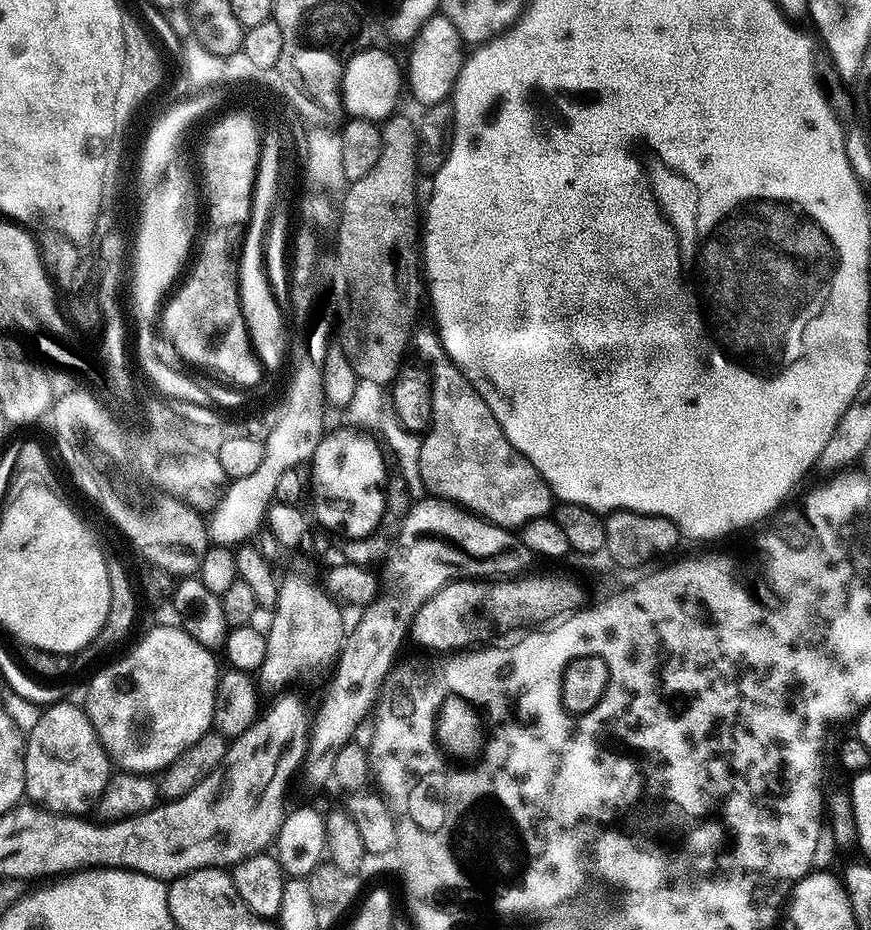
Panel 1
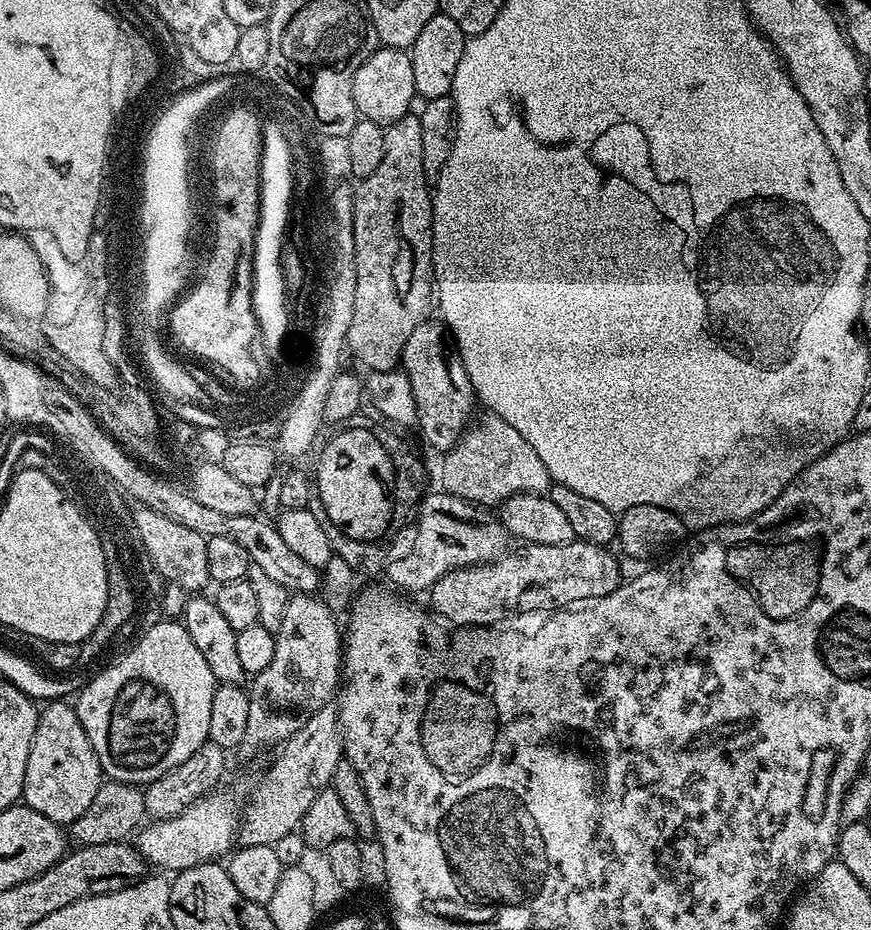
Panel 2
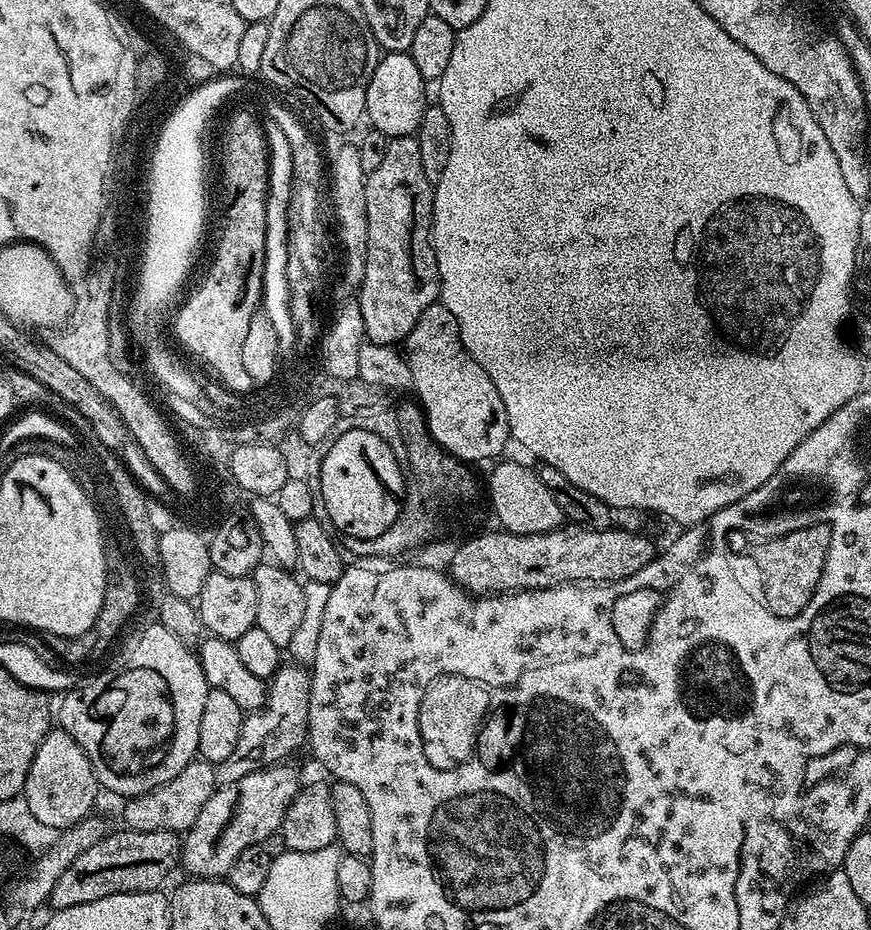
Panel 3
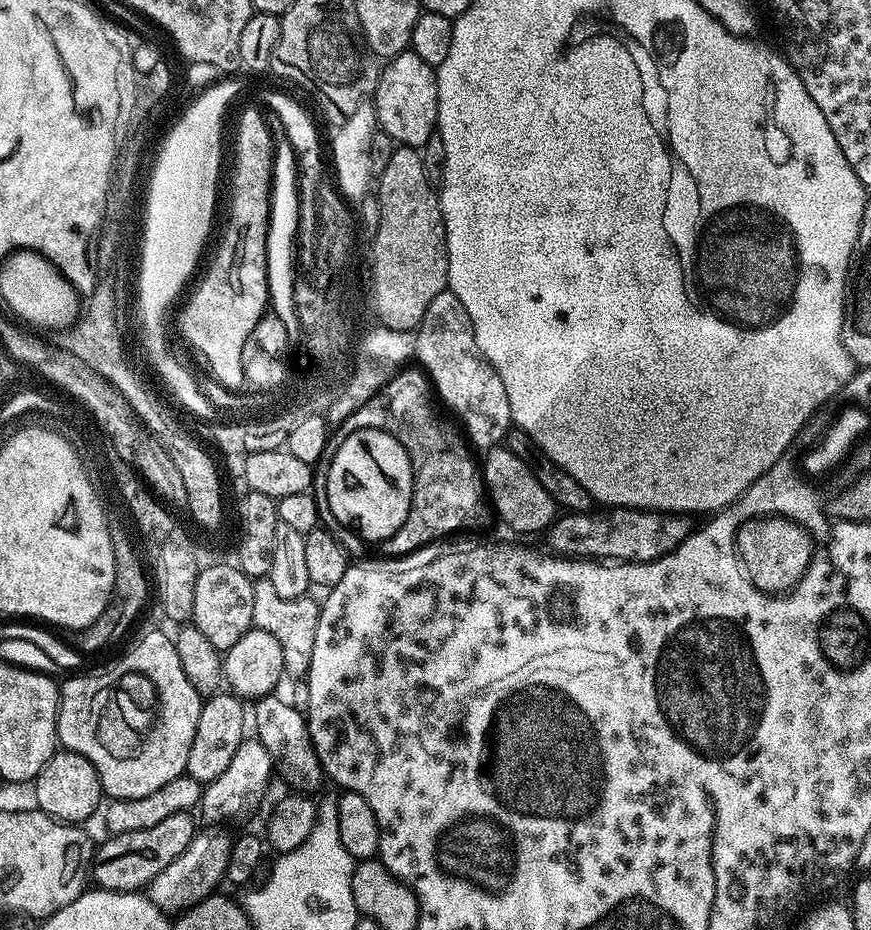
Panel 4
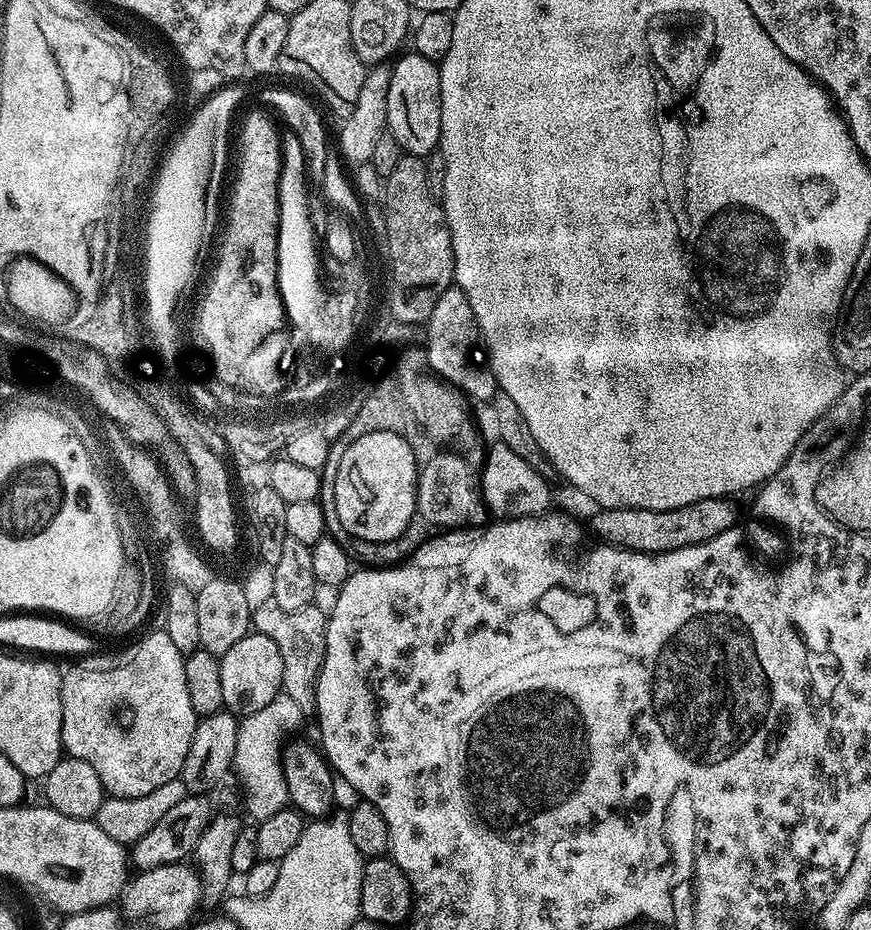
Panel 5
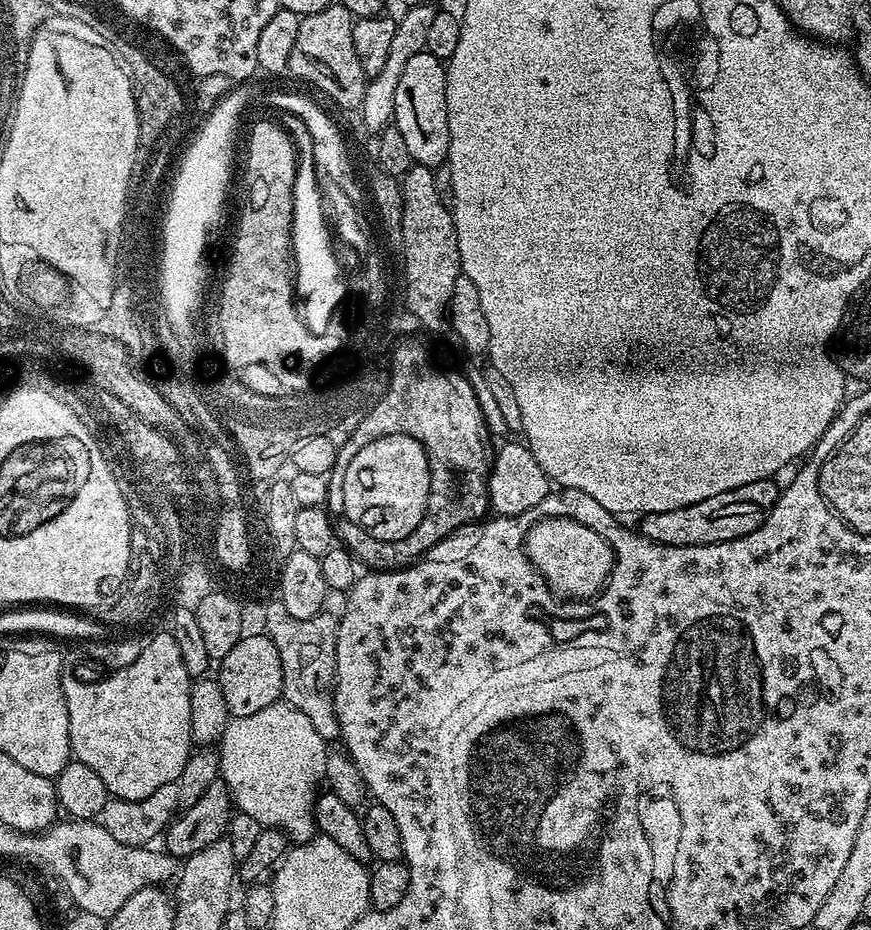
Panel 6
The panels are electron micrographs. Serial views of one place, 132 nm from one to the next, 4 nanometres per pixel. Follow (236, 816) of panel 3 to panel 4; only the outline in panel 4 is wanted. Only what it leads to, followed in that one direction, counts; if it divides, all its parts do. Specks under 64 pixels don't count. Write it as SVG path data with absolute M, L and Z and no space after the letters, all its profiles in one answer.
M208 826L205 832L204 829L197 831L190 846L186 846L186 850L182 850L182 854L178 854L178 858L174 858L174 862L170 862L170 866L166 866L166 870L162 870L162 874L158 874L158 878L148 885L146 895L161 912L179 914L186 908L193 908L219 889L216 887L226 877L226 862L230 862L233 841L233 837L227 836L220 828L223 827Z

